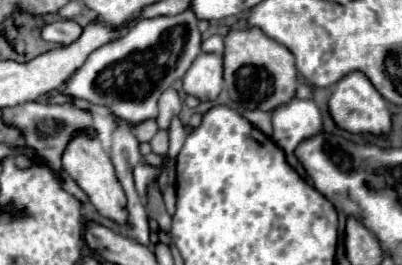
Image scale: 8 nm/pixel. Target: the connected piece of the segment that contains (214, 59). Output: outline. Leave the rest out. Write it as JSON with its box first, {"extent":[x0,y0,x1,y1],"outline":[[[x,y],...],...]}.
{"extent":[182,53,224,101],"outline":[[[200,53],[186,71],[186,75],[182,77],[184,91],[200,101],[216,101],[224,85],[222,71],[224,71],[222,55]]]}

